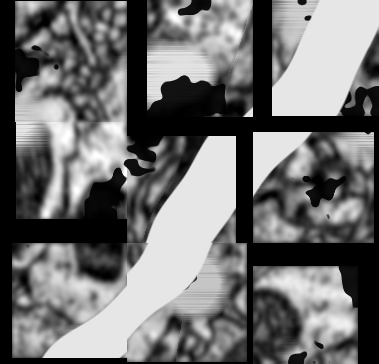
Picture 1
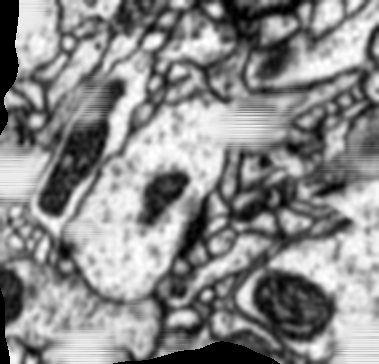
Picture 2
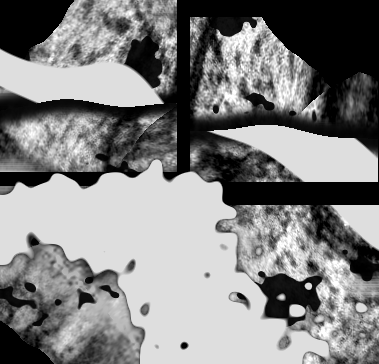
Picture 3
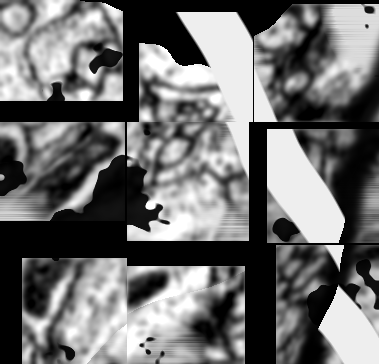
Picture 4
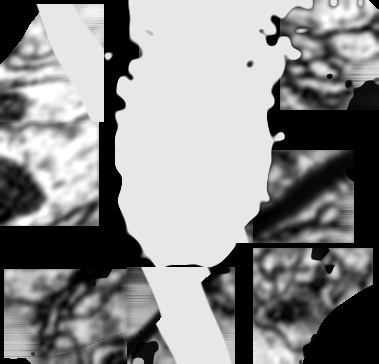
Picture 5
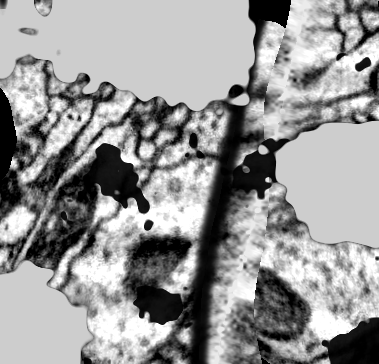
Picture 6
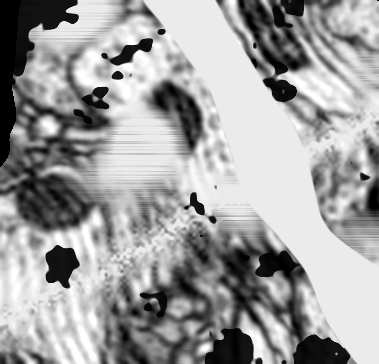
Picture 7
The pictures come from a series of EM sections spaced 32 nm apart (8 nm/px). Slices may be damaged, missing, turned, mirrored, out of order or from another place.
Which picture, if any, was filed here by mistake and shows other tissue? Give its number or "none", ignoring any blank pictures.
3

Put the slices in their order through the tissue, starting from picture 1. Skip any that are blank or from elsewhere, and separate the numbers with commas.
1, 5, 7, 6, 2, 4

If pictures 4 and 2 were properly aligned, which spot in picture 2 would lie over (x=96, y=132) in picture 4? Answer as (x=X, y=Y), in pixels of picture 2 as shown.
(x=110, y=74)

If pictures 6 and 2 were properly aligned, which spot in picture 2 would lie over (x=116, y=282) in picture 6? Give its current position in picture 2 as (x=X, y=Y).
(x=124, y=216)

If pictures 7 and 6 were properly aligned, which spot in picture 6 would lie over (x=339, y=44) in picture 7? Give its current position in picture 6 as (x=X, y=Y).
(x=56, y=140)

